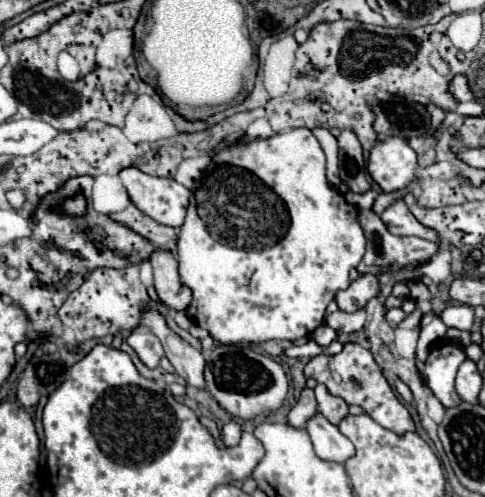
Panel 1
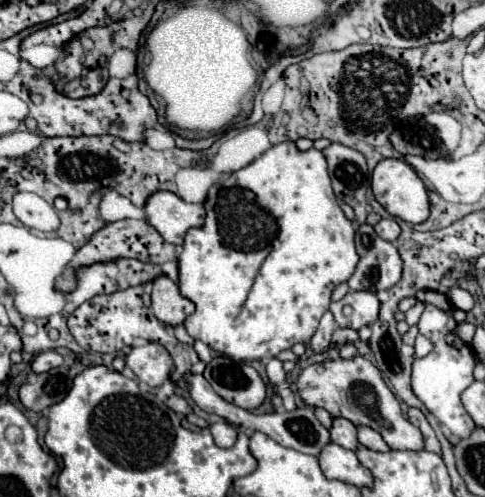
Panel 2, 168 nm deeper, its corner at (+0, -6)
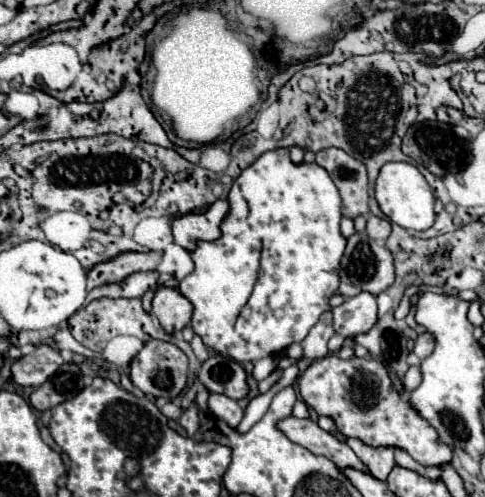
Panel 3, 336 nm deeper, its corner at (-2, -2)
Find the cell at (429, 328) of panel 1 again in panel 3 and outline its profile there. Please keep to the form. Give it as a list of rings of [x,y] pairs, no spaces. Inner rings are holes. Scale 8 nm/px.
[[[429,333],[419,335],[415,341],[415,355],[419,359],[425,359],[427,355],[431,355],[431,351],[433,351],[433,337]]]

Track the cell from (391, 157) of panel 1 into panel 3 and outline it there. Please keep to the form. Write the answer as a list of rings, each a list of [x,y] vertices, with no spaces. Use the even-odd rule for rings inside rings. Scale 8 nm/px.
[[[387,163],[381,167],[379,177],[377,177],[377,187],[375,187],[375,199],[379,203],[379,209],[383,215],[391,221],[397,223],[403,229],[413,229],[413,231],[425,231],[433,225],[435,221],[435,197],[431,187],[427,185],[425,177],[419,173],[419,169],[411,163]]]

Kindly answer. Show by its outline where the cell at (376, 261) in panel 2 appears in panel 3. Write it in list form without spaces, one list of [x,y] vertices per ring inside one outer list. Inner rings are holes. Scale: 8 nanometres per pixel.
[[[355,233],[347,239],[347,249],[343,253],[341,259],[341,269],[339,269],[339,289],[337,293],[341,297],[353,297],[357,293],[371,293],[377,295],[381,291],[385,291],[395,279],[395,269],[393,269],[393,255],[389,253],[389,249],[385,245],[375,243],[371,237],[367,237],[365,233]]]

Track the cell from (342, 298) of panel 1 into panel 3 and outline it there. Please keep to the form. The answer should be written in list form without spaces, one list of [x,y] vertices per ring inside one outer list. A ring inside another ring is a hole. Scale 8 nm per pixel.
[[[359,293],[333,309],[333,329],[343,337],[367,333],[377,323],[375,295]]]

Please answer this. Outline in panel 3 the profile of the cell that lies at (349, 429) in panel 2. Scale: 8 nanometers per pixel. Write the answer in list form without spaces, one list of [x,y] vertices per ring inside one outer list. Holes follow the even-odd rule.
[[[347,439],[347,445],[369,467],[371,475],[379,481],[385,481],[391,469],[395,467],[395,457],[391,447],[369,447],[369,445],[363,445],[359,439]]]

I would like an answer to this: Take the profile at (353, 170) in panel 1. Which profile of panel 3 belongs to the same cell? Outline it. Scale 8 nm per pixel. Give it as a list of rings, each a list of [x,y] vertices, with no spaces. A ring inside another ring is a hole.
[[[325,149],[317,153],[317,165],[323,167],[337,185],[343,199],[343,217],[355,219],[367,215],[367,169],[341,149]]]

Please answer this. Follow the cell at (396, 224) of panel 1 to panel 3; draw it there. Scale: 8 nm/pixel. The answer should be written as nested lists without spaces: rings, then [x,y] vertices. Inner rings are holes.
[[[373,215],[367,217],[367,235],[371,239],[375,239],[377,243],[385,243],[389,233],[391,233],[391,223],[387,219],[379,219]]]

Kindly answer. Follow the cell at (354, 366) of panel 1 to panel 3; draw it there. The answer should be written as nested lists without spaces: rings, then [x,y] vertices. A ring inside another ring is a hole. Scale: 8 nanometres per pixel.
[[[327,355],[323,359],[317,359],[301,375],[301,397],[311,409],[317,411],[317,415],[331,417],[337,431],[343,433],[345,437],[355,437],[355,439],[371,445],[371,447],[399,447],[399,449],[405,449],[421,465],[441,467],[443,463],[451,463],[453,449],[447,447],[447,445],[441,445],[437,441],[437,431],[425,419],[421,419],[411,409],[409,403],[405,403],[399,397],[399,393],[393,389],[393,383],[389,379],[387,369],[383,367],[381,361],[359,359],[359,357],[353,357],[353,359],[345,361],[345,359],[339,359],[337,355]]]

